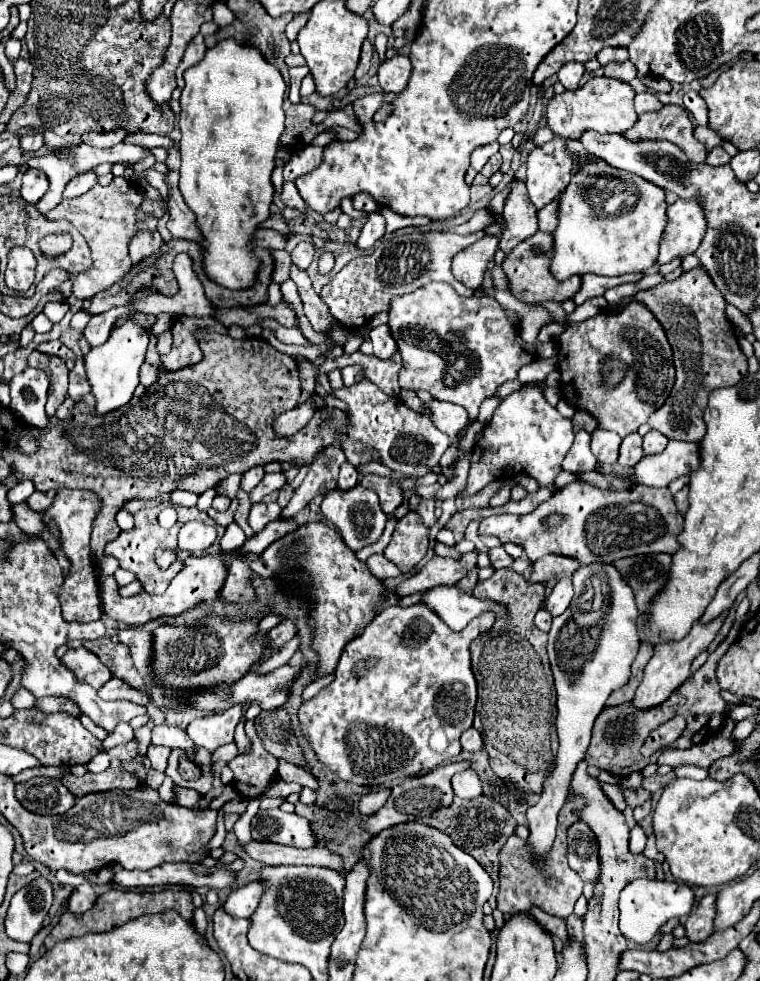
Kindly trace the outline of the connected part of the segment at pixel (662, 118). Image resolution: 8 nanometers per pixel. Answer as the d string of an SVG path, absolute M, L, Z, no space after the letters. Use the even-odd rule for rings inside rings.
M663 105L661 111L641 113L637 123L625 131L625 139L669 139L671 143L677 143L693 163L701 163L705 161L707 149L693 137L693 131L695 127L683 107Z

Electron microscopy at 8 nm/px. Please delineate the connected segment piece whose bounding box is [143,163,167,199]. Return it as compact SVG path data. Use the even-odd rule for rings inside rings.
M155 163L147 171L143 171L143 177L145 177L147 183L151 183L153 187L157 187L161 191L161 195L167 199L167 191L165 191L165 171L167 171L167 165L165 163Z

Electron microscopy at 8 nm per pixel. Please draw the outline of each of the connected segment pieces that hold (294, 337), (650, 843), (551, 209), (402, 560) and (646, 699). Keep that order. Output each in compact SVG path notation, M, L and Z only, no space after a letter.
M263 321L261 327L271 327L275 331L275 337L287 345L295 343L295 345L309 345L309 341L297 331L297 329L285 329L281 325L277 325L275 321Z
M654 834L653 839L649 839L649 837L647 838L646 847L644 849L643 854L653 861L658 861L660 863L663 863L665 861L664 855L657 851L656 839Z
M557 199L549 205L545 205L537 213L538 229L543 232L552 233L557 227Z
M409 511L393 531L391 543L385 547L383 555L393 561L403 575L407 575L429 549L429 529L421 521L419 513Z
M727 613L721 615L721 619L715 619L713 623L707 623L707 625L701 625L701 621L697 621L697 623L693 625L691 633L689 633L685 639L681 639L679 643L657 645L657 649L655 649L651 661L649 661L647 667L645 667L645 677L643 677L641 685L637 687L635 697L633 697L633 701L631 701L633 707L639 709L639 711L647 711L647 709L651 709L651 707L661 705L665 699L669 699L669 695L691 675L691 663L693 663L693 659L695 659L699 653L707 651L709 643L715 639L717 631L721 629L725 617L727 617Z

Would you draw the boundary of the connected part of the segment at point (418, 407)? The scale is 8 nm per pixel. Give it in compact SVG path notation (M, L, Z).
M401 389L401 399L403 399L403 403L405 403L407 407L411 407L413 411L423 413L423 401L421 401L413 391L409 391L409 389Z

